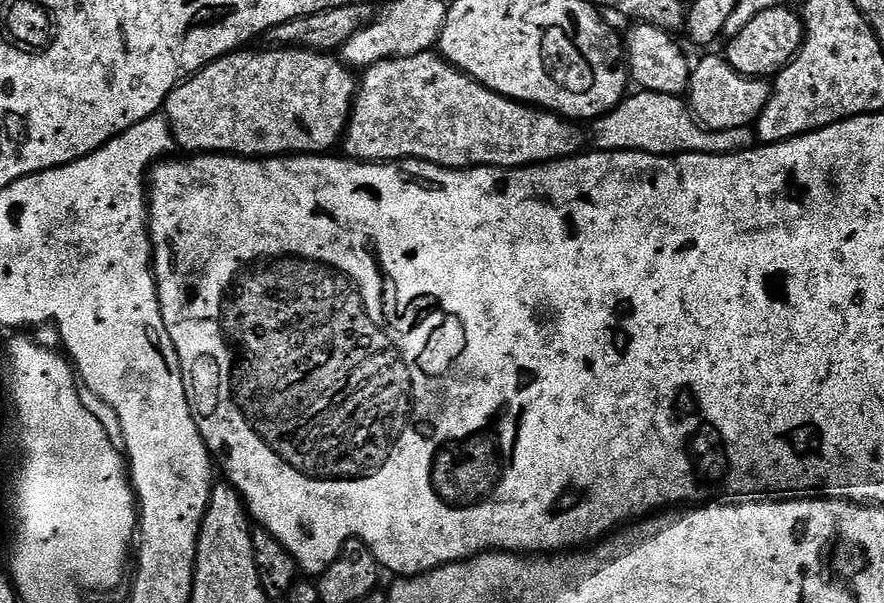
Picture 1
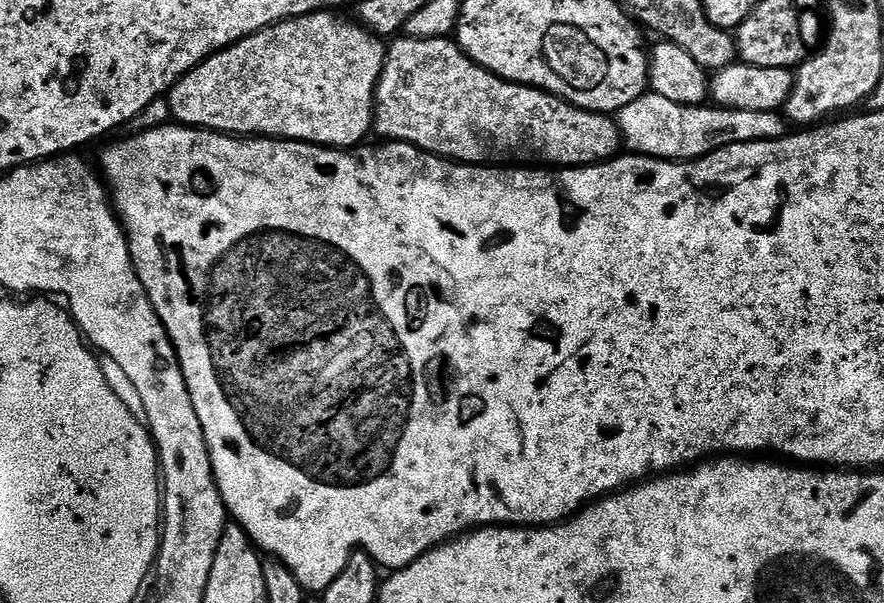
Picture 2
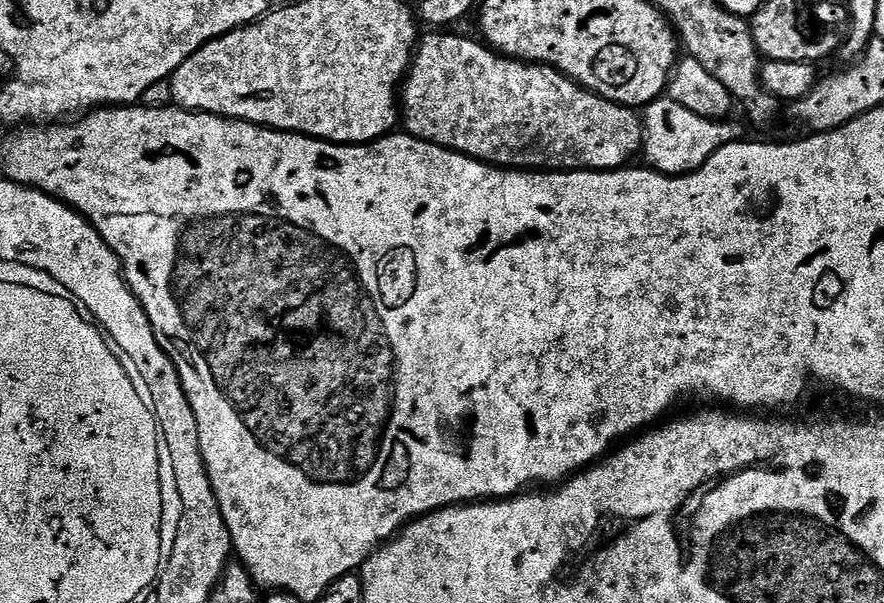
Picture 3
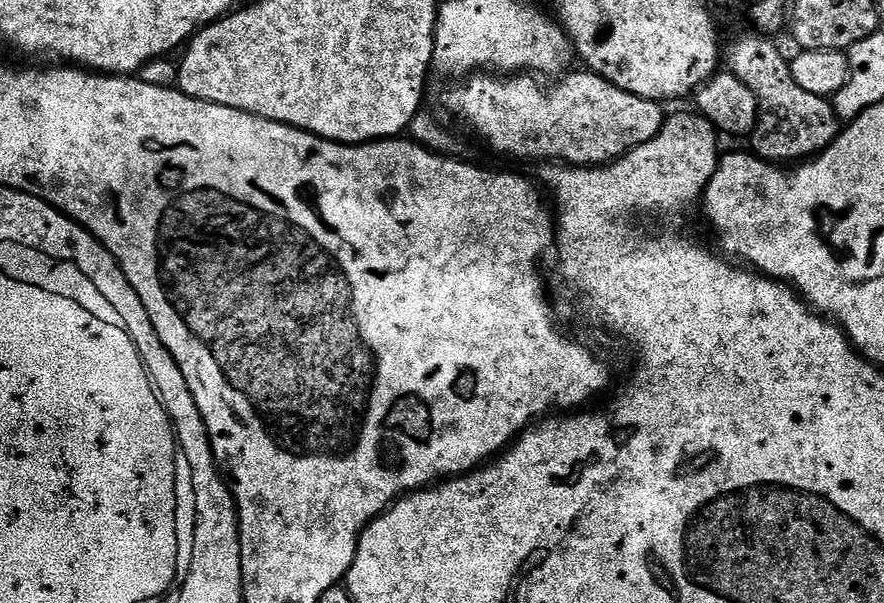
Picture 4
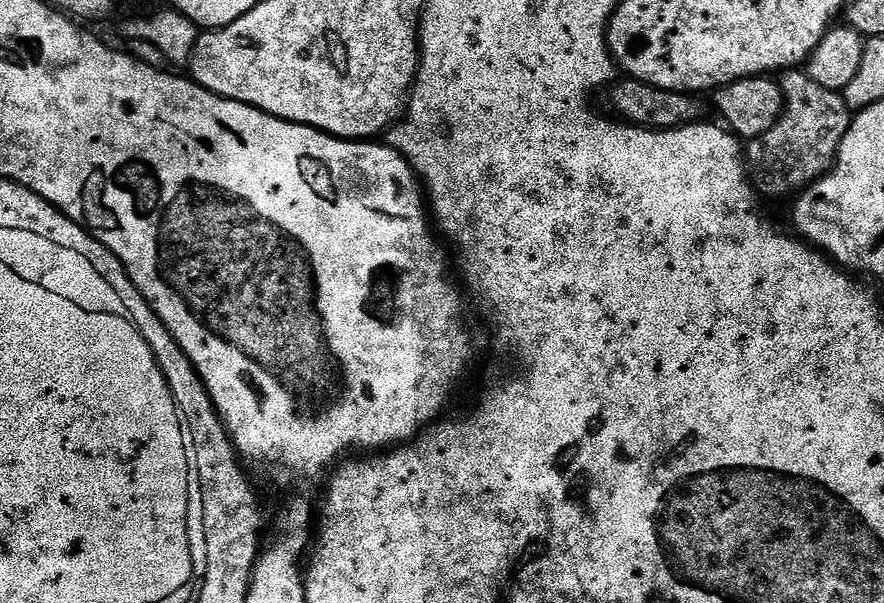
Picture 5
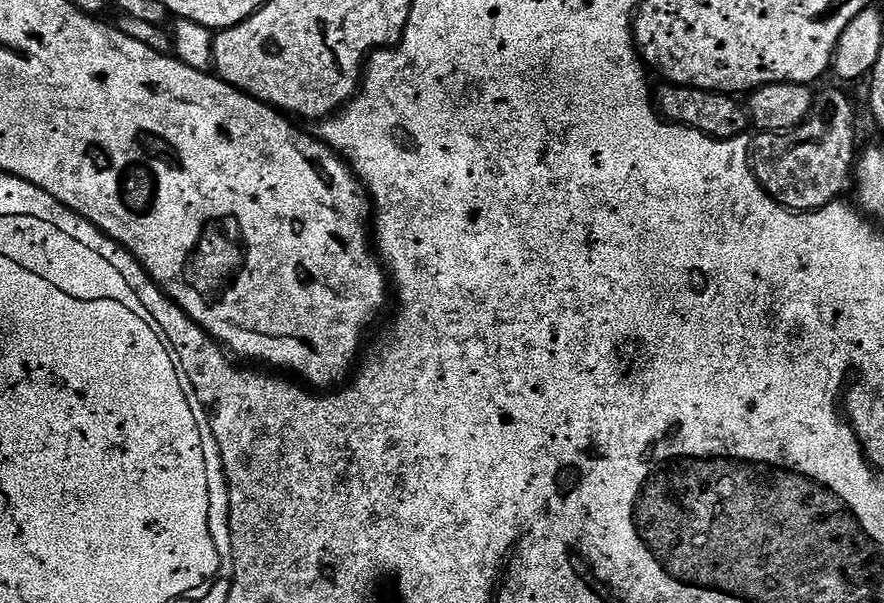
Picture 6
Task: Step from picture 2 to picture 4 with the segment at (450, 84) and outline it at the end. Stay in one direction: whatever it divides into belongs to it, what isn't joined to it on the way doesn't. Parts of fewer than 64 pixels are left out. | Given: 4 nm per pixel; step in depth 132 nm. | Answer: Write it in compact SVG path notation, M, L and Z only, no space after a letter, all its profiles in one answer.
M569 71L555 81L552 89L532 74L487 74L480 72L461 79L457 88L448 88L440 96L440 104L452 116L465 120L498 152L518 156L522 160L545 160L570 166L599 166L611 163L630 150L650 142L664 129L666 115L661 101L647 100L614 86L596 72Z

